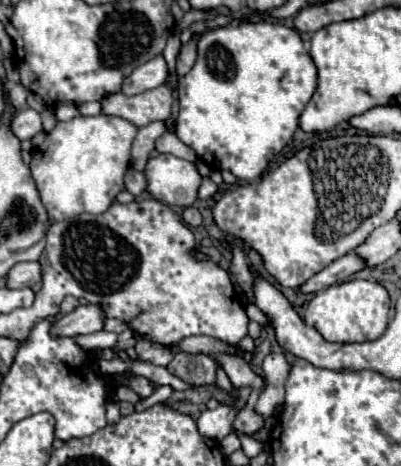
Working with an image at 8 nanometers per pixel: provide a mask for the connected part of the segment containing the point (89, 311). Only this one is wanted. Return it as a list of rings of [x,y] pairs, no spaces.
[[[80,305],[76,311],[62,315],[60,321],[52,325],[52,337],[74,337],[88,335],[102,329],[104,313],[98,305]]]

